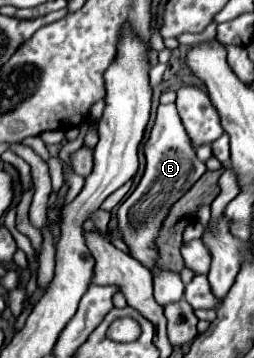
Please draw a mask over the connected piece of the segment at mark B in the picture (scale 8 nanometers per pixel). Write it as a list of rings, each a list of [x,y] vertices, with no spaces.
[[[173,103],[157,107],[155,123],[149,131],[149,139],[145,141],[143,153],[147,159],[145,173],[143,173],[137,189],[131,193],[131,197],[119,205],[117,227],[121,231],[121,239],[125,241],[125,245],[129,249],[129,255],[133,255],[133,259],[141,261],[141,265],[145,265],[153,273],[155,299],[161,305],[167,305],[167,303],[179,301],[183,297],[185,285],[183,285],[179,273],[159,267],[159,263],[157,263],[159,251],[157,251],[155,239],[159,237],[163,221],[169,215],[171,207],[181,199],[183,193],[187,193],[201,179],[201,175],[207,171],[207,167],[197,157],[193,145],[189,145],[189,135],[185,133],[185,127],[181,125],[181,117]]]

